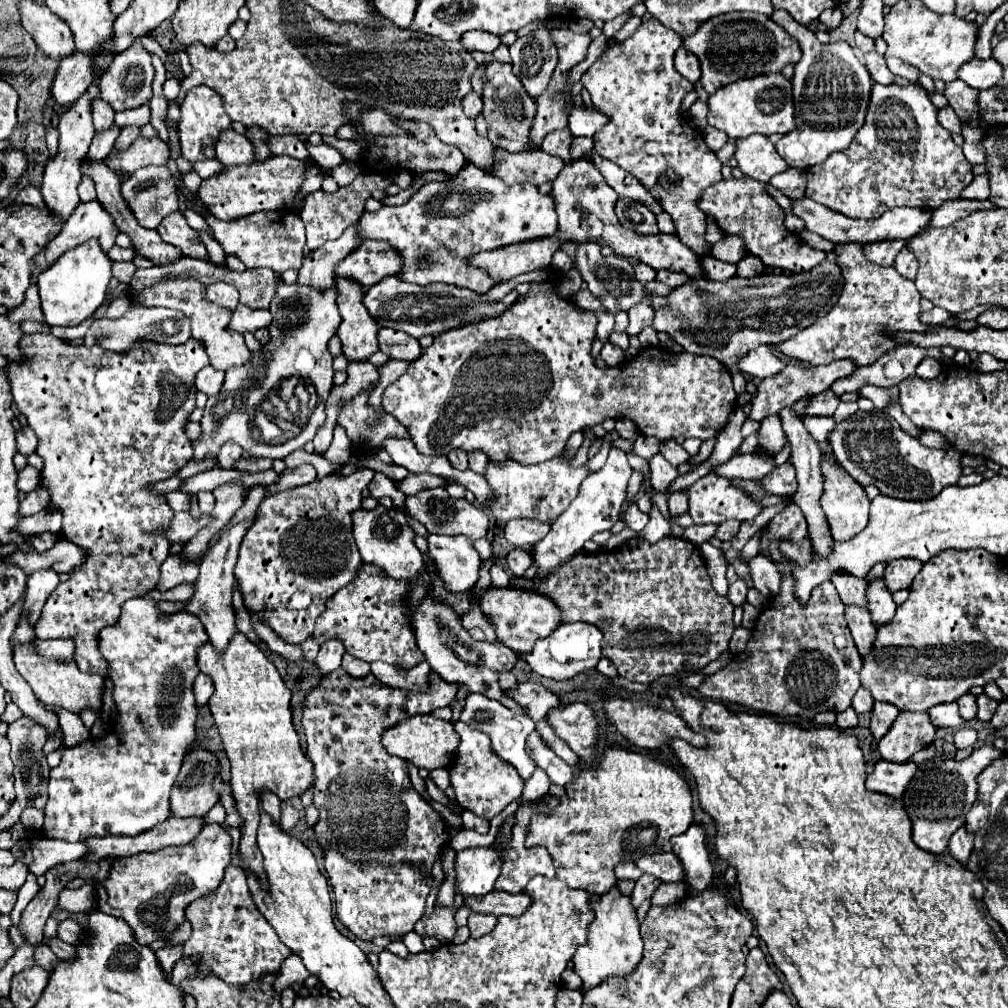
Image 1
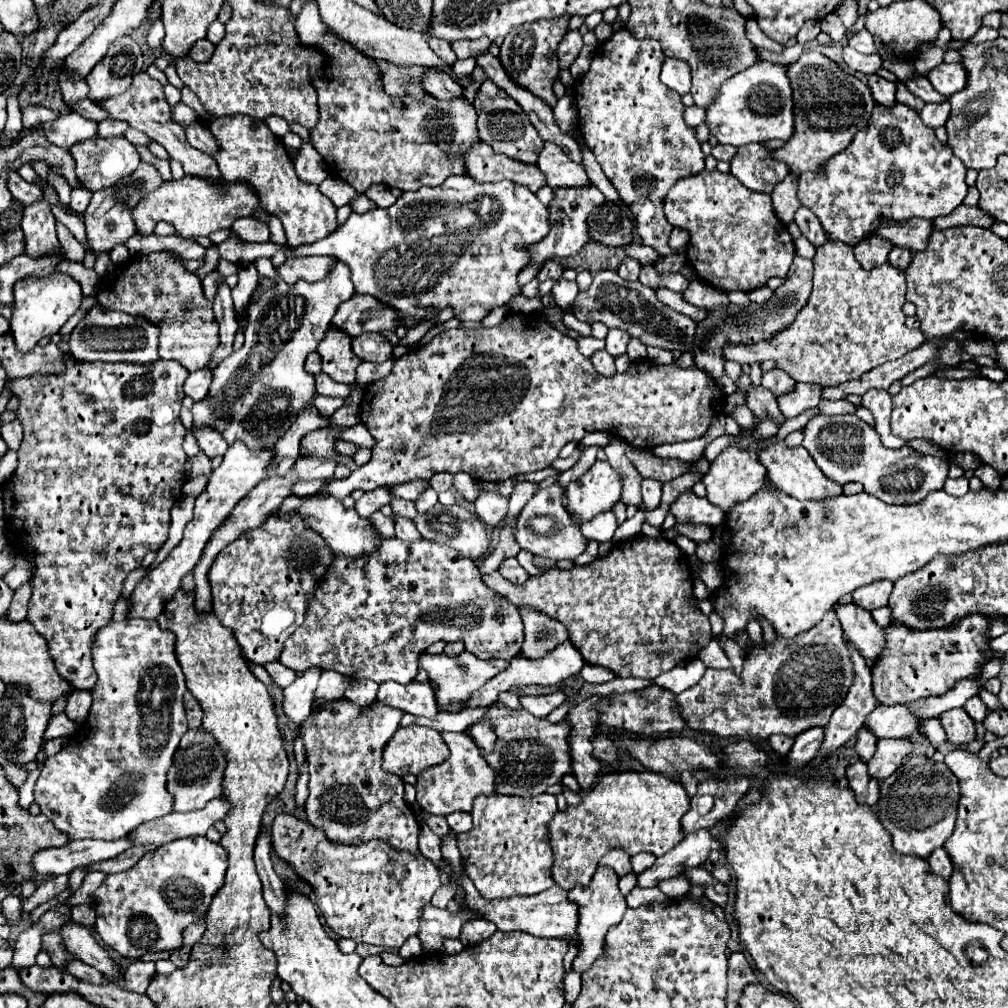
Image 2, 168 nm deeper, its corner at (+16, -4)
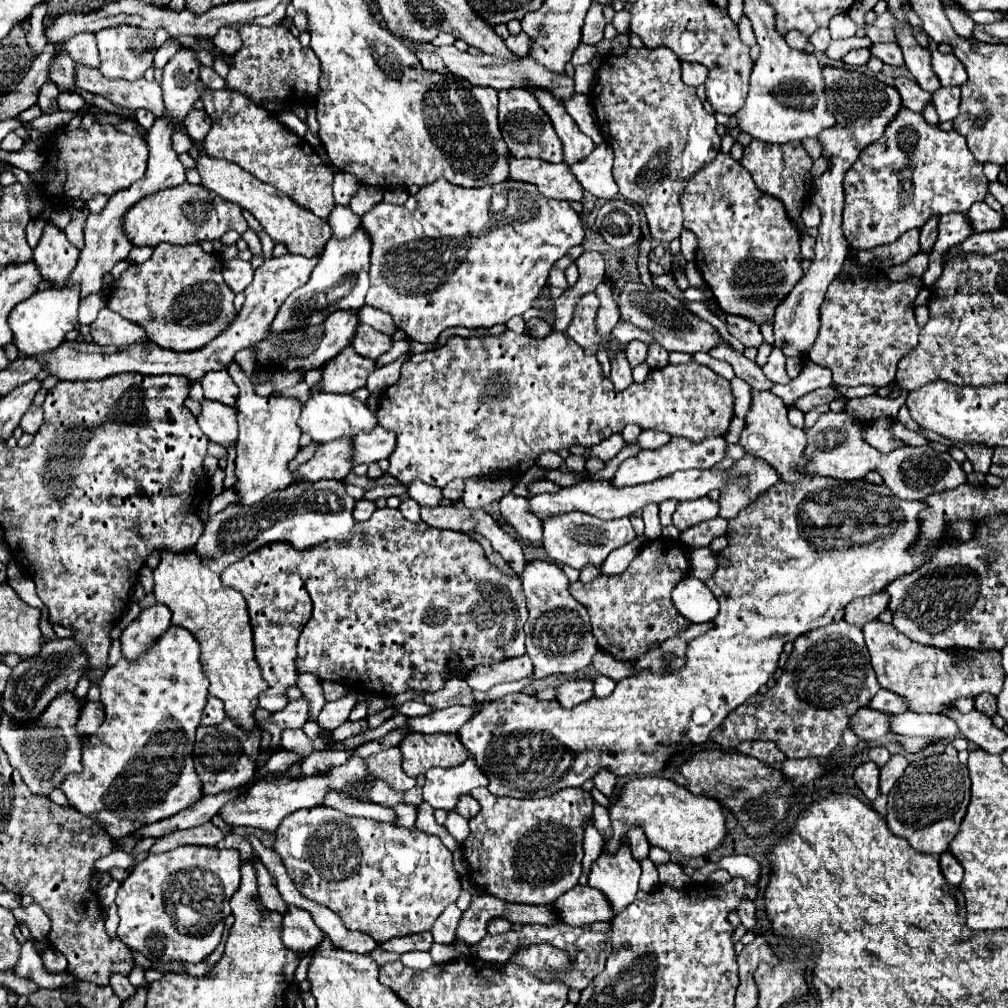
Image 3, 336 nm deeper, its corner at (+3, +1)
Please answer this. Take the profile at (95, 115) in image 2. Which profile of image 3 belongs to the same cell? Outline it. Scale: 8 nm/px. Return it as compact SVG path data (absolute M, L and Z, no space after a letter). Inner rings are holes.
M61 49L55 61L51 63L49 77L61 91L75 89L75 65L73 65L73 59L69 59L69 53L65 49Z

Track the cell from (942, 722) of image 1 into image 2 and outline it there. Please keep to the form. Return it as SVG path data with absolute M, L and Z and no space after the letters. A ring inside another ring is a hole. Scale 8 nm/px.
M878 704L872 714L866 716L864 726L876 738L904 738L918 732L916 716L908 716L904 706L882 706Z

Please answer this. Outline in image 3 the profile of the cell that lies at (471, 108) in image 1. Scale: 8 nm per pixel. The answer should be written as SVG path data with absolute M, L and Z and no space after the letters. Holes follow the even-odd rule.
M417 53L421 65L425 67L425 71L437 71L437 73L449 73L449 69L445 67L445 63L441 61L441 57L433 55L433 53Z

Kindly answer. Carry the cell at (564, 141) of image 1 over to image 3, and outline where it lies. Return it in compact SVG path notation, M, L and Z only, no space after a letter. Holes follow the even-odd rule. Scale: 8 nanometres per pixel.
M601 143L593 149L593 153L573 165L567 165L581 187L595 197L613 199L617 195L617 183L613 181L613 151L607 143Z

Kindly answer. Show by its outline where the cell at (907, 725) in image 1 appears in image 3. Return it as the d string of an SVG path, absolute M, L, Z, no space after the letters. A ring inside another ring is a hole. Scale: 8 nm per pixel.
M891 755L889 763L885 763L885 767L881 767L881 793L889 793L891 787L895 785L895 781L903 775L903 771L907 769L907 759L905 755Z

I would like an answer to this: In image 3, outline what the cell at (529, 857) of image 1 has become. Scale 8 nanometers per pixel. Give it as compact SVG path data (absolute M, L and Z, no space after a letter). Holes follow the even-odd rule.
M479 787L471 795L481 805L481 811L469 819L471 835L463 843L473 883L503 901L531 905L549 905L577 885L583 859L583 823L591 817L593 809L593 797L587 791L579 787L565 787L565 791L557 791L557 795L549 795L545 799L509 799L489 793L487 787Z

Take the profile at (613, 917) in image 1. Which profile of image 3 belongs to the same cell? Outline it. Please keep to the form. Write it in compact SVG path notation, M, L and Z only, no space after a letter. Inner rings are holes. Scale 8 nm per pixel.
M623 845L615 855L599 855L589 873L589 887L599 889L609 899L611 909L617 915L635 901L639 875L639 863L631 857L629 847Z

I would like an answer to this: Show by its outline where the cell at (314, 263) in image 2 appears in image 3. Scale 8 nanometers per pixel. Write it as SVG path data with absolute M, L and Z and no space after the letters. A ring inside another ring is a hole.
M287 253L277 259L265 259L263 265L259 269L255 269L255 277L249 283L249 287L245 289L245 303L243 303L237 319L217 339L213 339L211 343L207 343L205 347L201 347L197 351L177 353L177 351L157 347L153 343L115 349L115 347L99 347L95 343L65 341L65 343L61 343L61 347L57 347L57 351L45 353L35 359L43 365L45 373L55 375L59 379L67 379L67 381L105 379L109 375L127 373L127 371L143 373L143 375L165 375L165 373L167 375L185 375L191 381L199 381L209 371L225 369L233 361L233 357L239 349L249 347L249 345L265 339L267 327L273 321L273 317L277 315L277 309L289 297L289 293L293 293L295 289L303 287L309 281L309 275L311 275L313 267L317 265L319 257L321 257L319 253L313 259L305 259L303 255Z

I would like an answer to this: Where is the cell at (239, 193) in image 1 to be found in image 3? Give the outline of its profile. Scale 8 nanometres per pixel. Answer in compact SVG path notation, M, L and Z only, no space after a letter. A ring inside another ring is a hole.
M181 183L173 189L159 191L141 199L131 211L125 215L125 231L133 245L149 245L155 247L159 243L173 243L173 245L187 245L197 243L201 239L219 239L229 229L243 233L243 209L235 203L227 203L219 195L209 195L203 185ZM207 197L207 199L195 199Z

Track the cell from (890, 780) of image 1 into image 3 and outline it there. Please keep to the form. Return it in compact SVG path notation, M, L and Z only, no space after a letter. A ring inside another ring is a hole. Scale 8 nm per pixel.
M865 761L855 769L853 779L857 787L863 791L863 795L869 801L875 801L875 797L879 795L879 767L873 761Z

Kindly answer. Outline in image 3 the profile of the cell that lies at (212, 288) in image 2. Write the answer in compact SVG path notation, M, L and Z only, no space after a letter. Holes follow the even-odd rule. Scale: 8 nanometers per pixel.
M229 259L229 261L225 261L223 277L225 277L227 287L233 293L241 293L251 283L251 279L253 279L253 267L249 265L249 261Z

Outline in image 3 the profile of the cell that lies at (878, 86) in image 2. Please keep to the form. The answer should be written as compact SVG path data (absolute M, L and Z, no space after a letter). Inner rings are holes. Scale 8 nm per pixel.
M897 77L895 79L895 87L901 95L901 101L903 101L903 107L911 109L911 111L923 111L925 103L931 101L931 95L925 93L913 79L907 79L907 77Z

